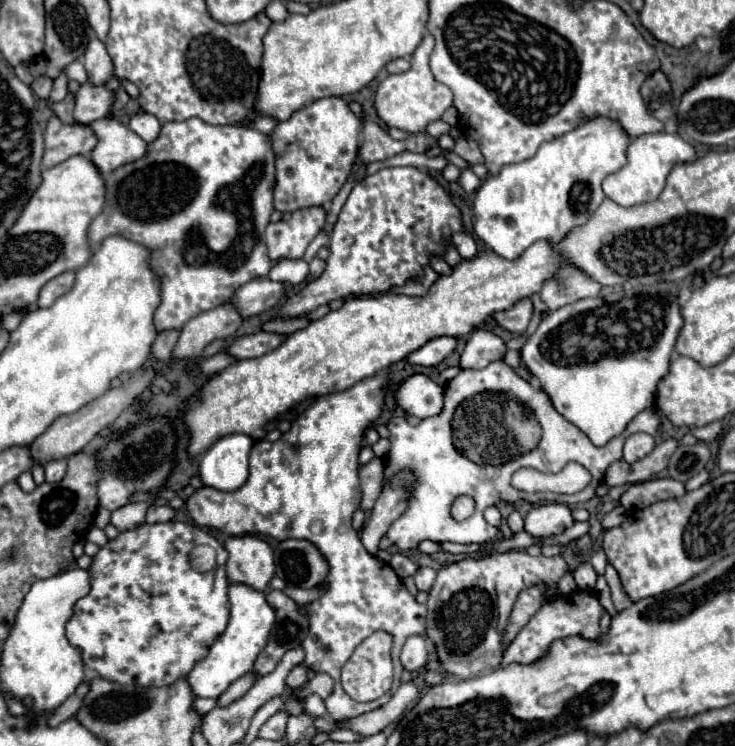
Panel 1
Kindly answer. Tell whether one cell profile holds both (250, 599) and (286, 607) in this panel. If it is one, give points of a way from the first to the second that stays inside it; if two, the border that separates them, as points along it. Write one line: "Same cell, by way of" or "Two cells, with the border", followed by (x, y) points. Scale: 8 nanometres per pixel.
Two cells, with the border (254, 671), (255, 662), (268, 644), (271, 630), (276, 622), (276, 611), (274, 611), (273, 606), (266, 599), (266, 591)

